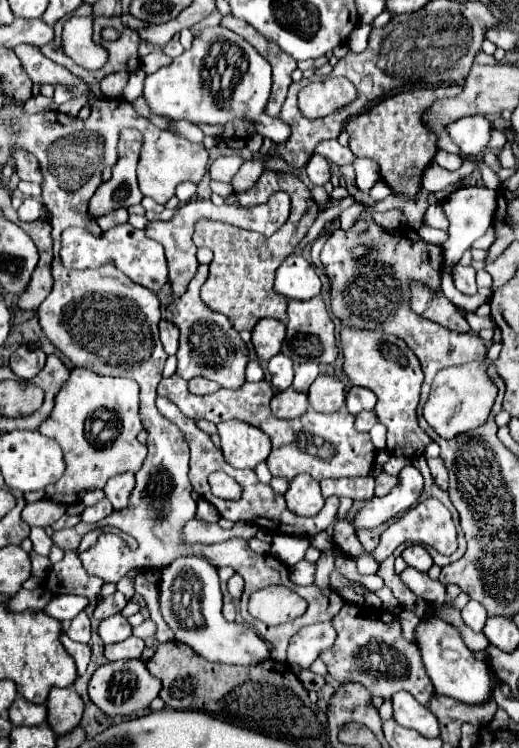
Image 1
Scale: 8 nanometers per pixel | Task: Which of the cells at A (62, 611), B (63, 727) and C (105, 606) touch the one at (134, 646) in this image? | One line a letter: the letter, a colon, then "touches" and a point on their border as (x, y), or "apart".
A: apart
B: apart
C: apart

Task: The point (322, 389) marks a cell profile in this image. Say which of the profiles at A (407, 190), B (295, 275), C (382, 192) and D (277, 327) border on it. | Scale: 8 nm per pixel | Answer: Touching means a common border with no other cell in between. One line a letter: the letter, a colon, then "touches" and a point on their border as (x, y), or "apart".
A: apart
B: apart
C: apart
D: apart

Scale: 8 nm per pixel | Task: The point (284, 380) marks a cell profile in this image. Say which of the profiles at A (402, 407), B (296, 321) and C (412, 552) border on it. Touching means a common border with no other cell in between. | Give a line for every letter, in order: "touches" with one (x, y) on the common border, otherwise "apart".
A: apart
B: touches (288, 357)
C: apart

